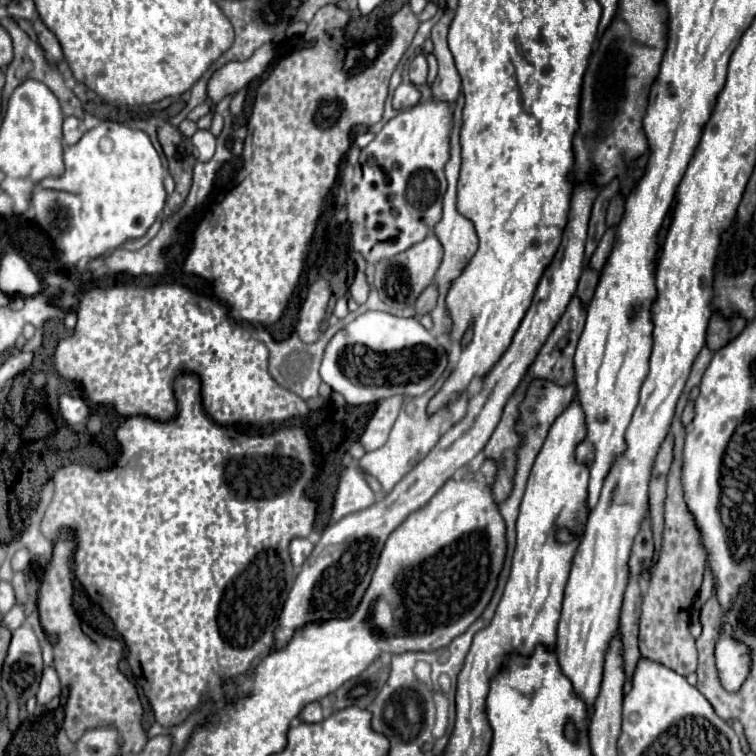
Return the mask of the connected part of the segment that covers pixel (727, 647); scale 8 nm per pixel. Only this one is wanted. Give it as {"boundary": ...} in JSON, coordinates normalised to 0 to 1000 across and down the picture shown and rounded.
{"boundary":[[[963,821],[952,829],[944,866],[955,909],[966,917],[979,914],[995,888],[995,858],[971,843],[971,832]]]}

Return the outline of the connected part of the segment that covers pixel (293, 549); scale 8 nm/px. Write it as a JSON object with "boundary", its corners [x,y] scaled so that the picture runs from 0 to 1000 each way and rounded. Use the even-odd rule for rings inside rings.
{"boundary":[[[389,713],[384,718],[384,737],[386,737],[389,750],[397,750],[405,742],[405,737],[413,731],[413,726],[415,721],[407,713]]]}

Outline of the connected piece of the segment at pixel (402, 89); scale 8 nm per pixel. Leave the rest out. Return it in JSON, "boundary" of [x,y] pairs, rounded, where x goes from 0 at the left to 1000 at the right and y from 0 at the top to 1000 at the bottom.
{"boundary":[[[534,107],[526,112],[526,118],[521,120],[521,131],[519,131],[519,139],[521,144],[540,144],[545,139],[550,139],[556,134],[558,123],[550,112],[545,112],[542,107]]]}

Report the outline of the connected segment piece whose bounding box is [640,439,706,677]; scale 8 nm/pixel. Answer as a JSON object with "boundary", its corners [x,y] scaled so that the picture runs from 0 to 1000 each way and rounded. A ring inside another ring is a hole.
{"boundary":[[[894,581],[892,591],[892,612],[881,636],[881,665],[878,665],[878,705],[870,745],[862,750],[862,766],[857,782],[852,784],[852,800],[847,813],[847,864],[862,874],[873,874],[876,880],[892,885],[899,893],[910,893],[921,888],[921,856],[918,843],[910,835],[913,821],[913,800],[929,774],[931,742],[934,731],[921,721],[926,708],[921,705],[921,694],[915,694],[915,681],[910,679],[902,647],[899,647],[899,591],[902,581]]]}

